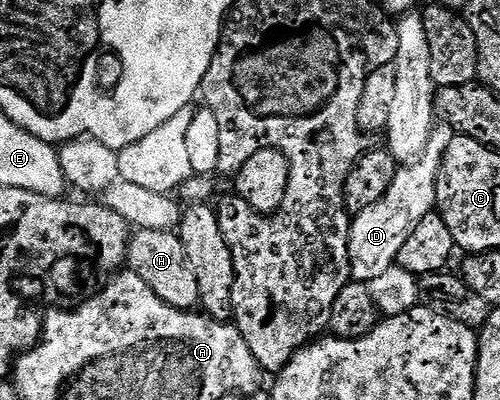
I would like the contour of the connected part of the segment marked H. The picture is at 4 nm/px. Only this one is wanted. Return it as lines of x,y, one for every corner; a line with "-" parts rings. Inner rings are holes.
137,229
128,239
126,266
135,272
162,301
179,306
182,310
195,311
200,306
198,276
186,256
179,233
170,230

